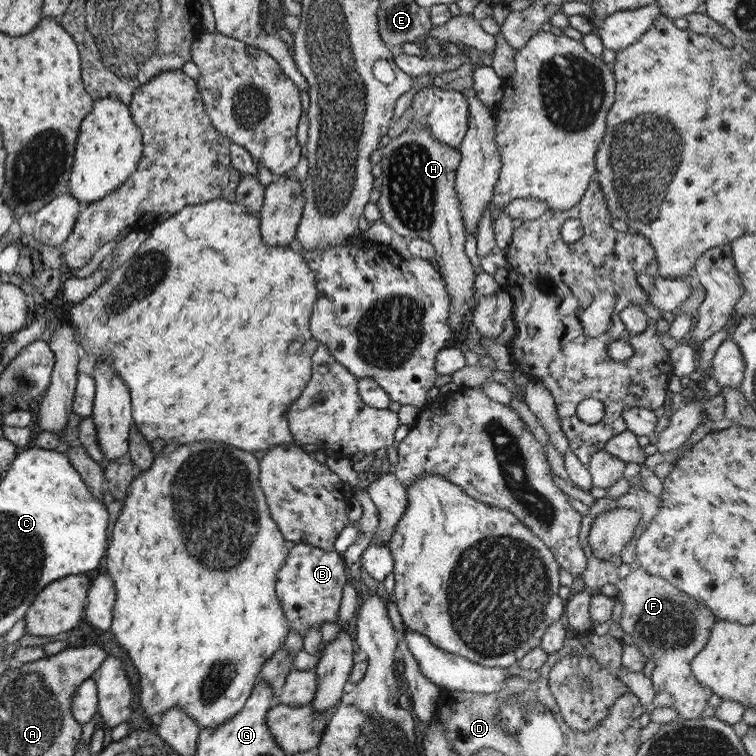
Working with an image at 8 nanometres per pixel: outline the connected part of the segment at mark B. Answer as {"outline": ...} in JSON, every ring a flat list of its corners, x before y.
{"outline":[[305,542,291,544,275,581,275,592,288,622,288,631,295,630,303,638,307,629,319,629,323,622,335,622,340,607,341,588,348,579,340,553,321,550]]}

